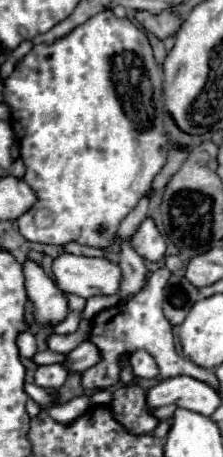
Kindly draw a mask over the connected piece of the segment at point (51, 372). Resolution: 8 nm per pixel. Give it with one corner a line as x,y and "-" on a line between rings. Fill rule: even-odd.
43,365
35,373
35,385
47,389
59,389
65,383
67,375
69,371
63,365

